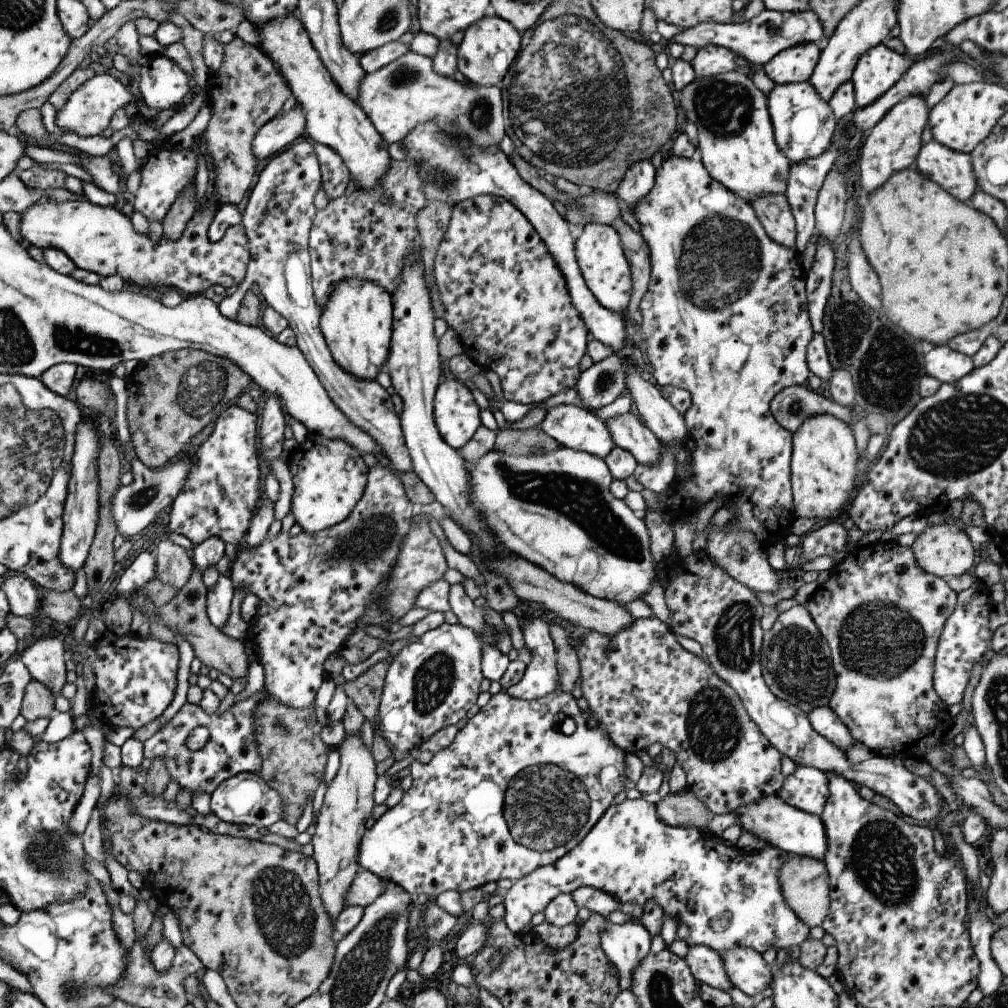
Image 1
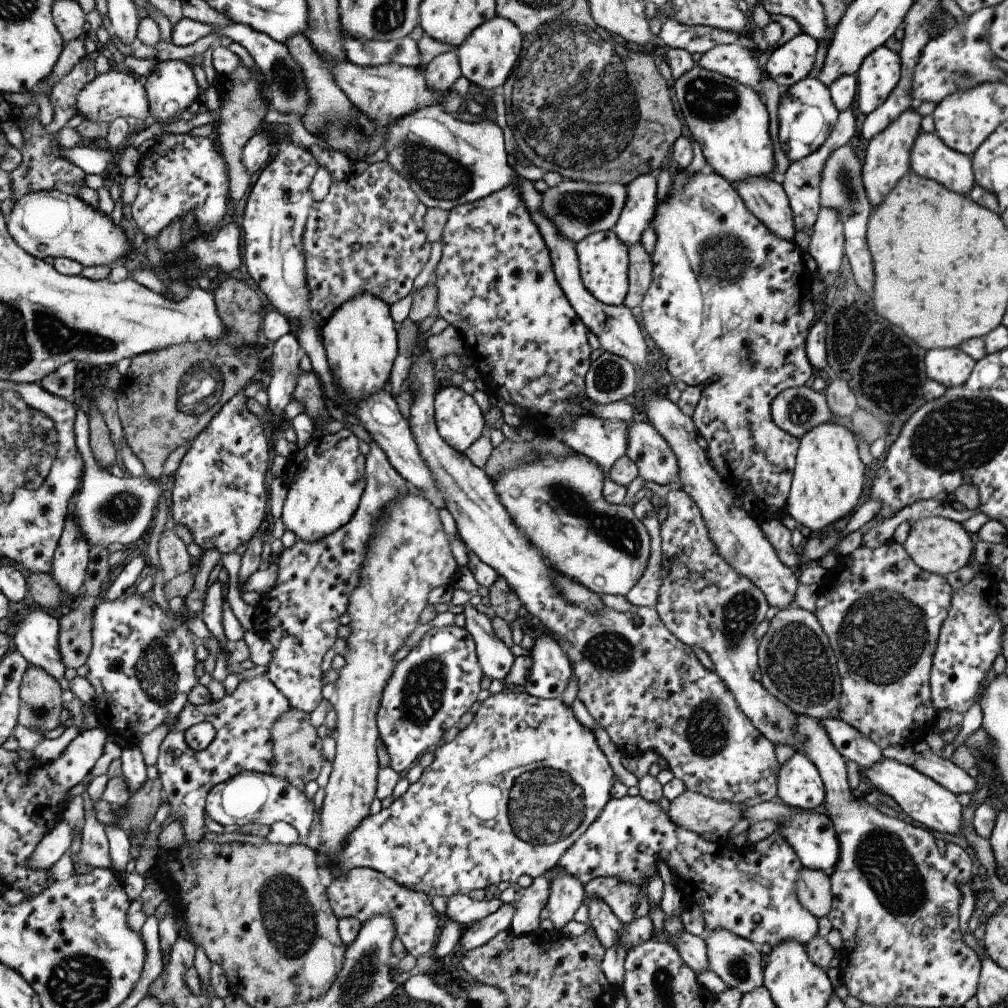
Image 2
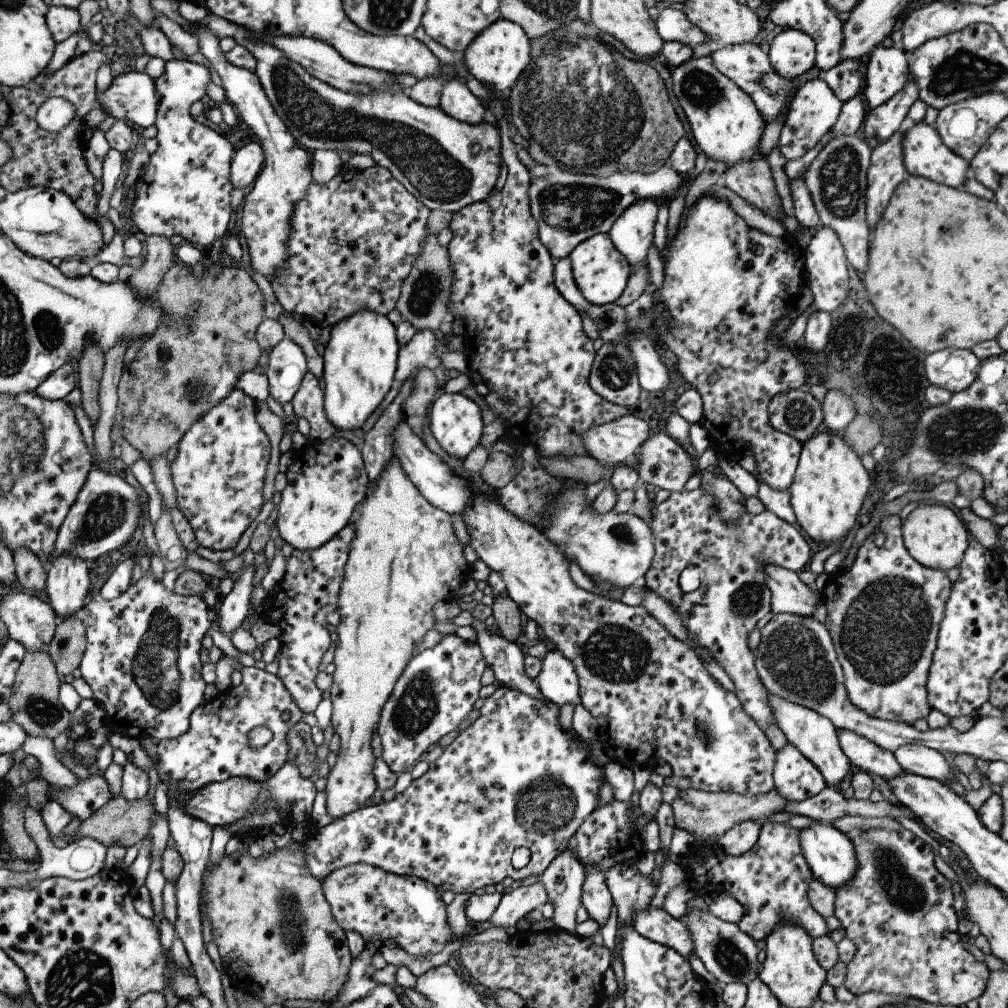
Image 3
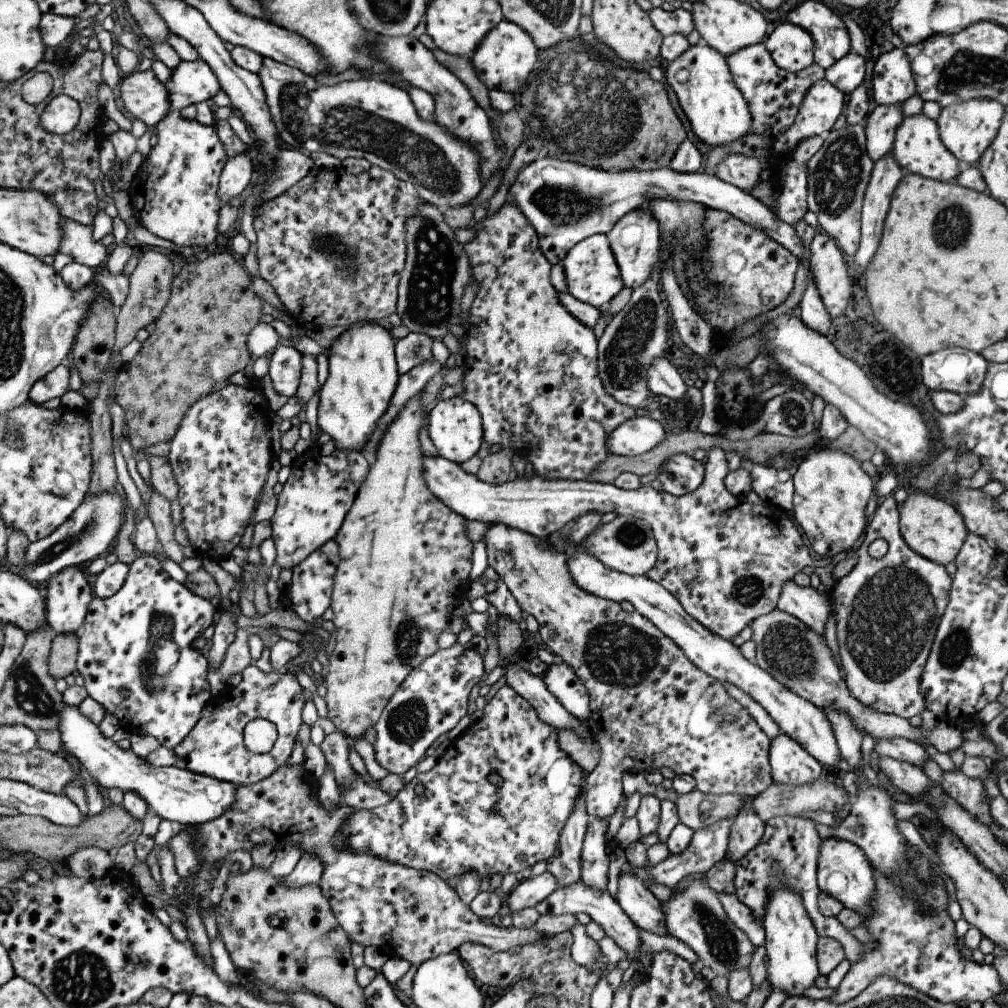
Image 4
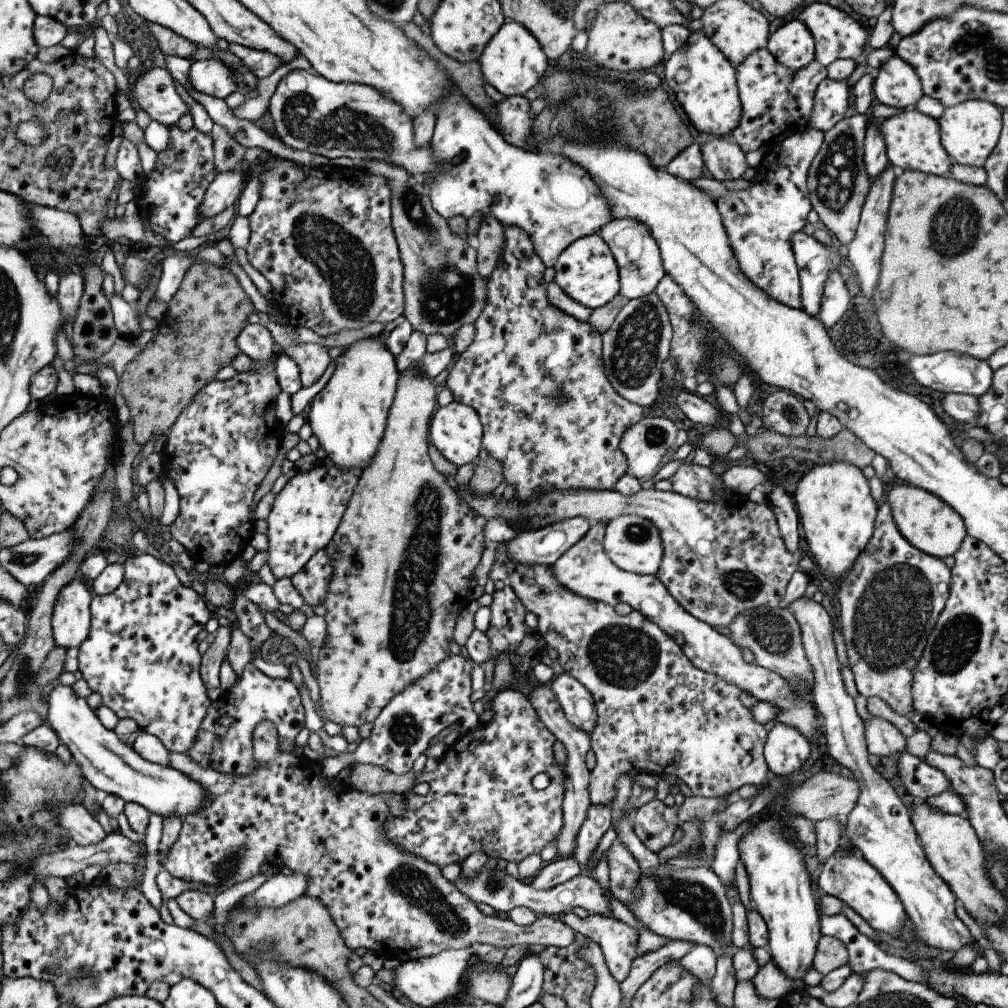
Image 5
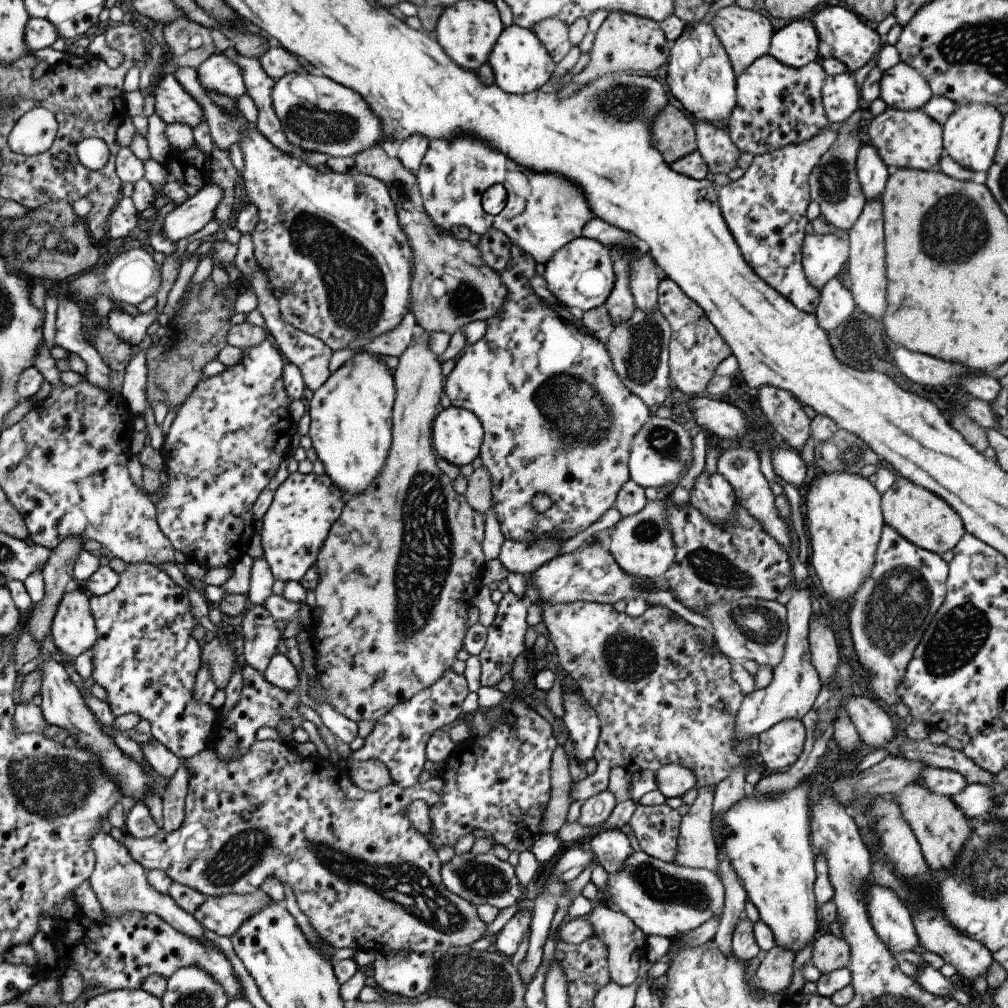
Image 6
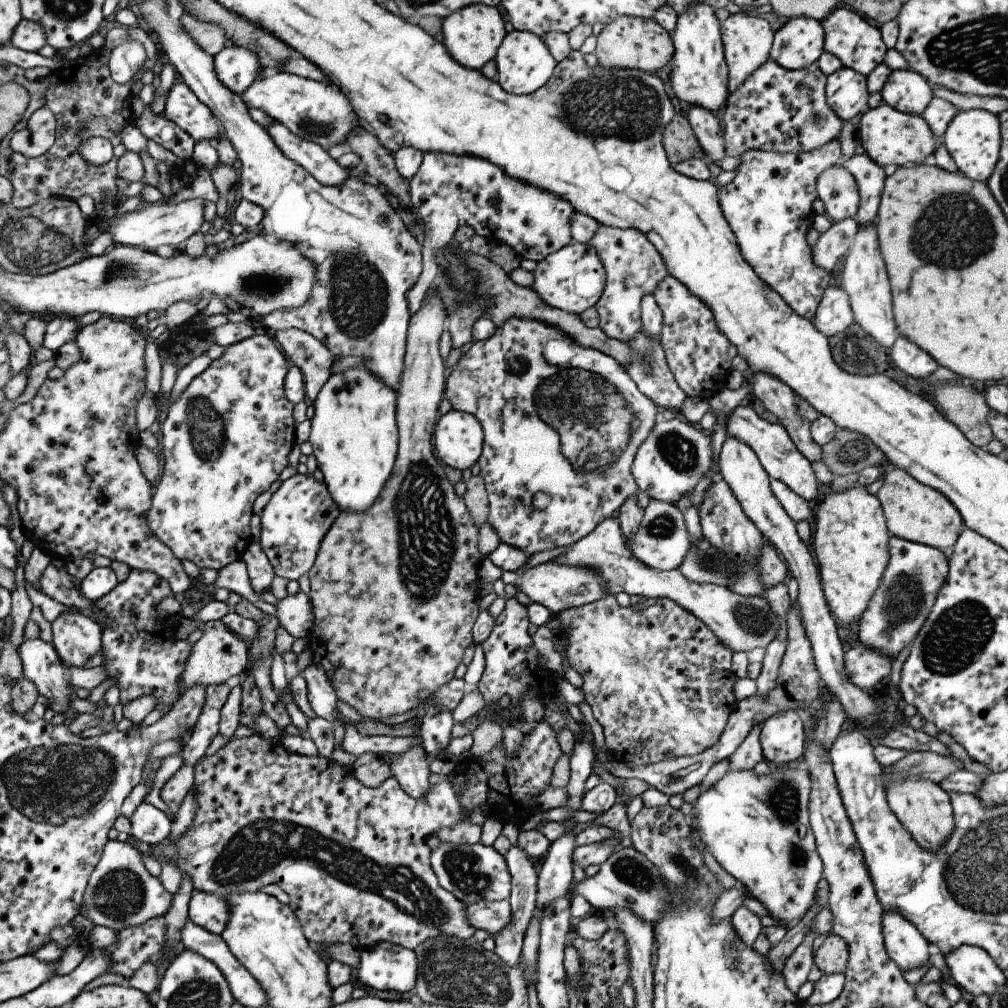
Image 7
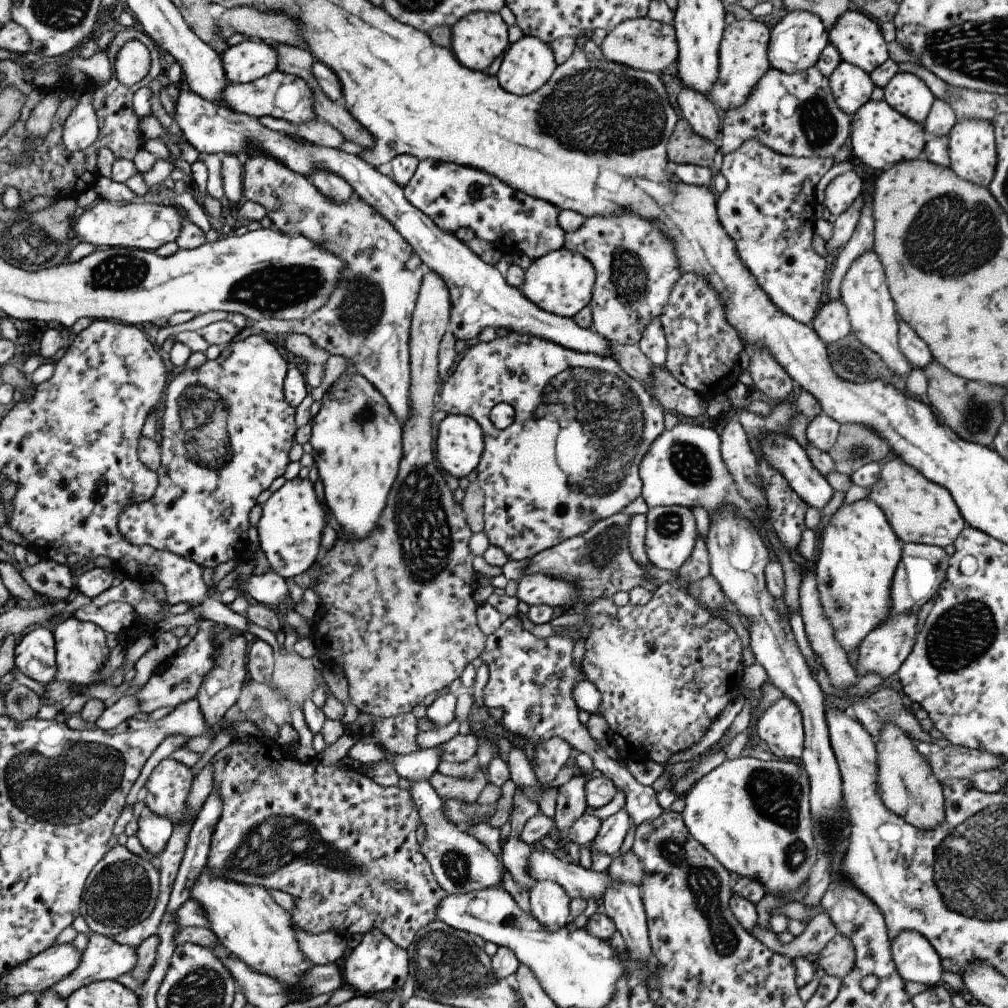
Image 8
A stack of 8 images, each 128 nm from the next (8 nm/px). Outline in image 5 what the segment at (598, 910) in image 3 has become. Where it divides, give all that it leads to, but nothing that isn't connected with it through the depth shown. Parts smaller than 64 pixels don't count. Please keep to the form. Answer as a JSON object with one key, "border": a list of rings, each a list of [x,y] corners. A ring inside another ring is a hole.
{"border":[[[590,805],[586,820],[577,834],[577,845],[573,852],[573,858],[580,865],[581,874],[587,874],[588,862],[594,850],[600,844],[600,838],[606,834],[612,822],[610,807],[602,805]]]}

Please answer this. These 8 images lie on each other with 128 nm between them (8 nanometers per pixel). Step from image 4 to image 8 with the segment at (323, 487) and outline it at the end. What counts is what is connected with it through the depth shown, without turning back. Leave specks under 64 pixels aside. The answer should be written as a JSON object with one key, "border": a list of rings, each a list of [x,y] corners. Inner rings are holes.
{"border":[[[294,478],[272,493],[262,505],[262,514],[256,528],[260,540],[260,550],[264,552],[270,569],[286,580],[306,573],[316,563],[320,552],[322,532],[326,526],[326,516],[331,510],[318,499],[314,484],[307,478]]]}

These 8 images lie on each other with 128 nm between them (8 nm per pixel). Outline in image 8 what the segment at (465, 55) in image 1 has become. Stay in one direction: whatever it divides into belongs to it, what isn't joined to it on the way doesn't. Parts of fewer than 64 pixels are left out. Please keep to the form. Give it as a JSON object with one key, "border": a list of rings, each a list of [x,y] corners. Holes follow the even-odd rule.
{"border":[[[522,35],[505,50],[496,78],[509,93],[529,95],[550,80],[556,67],[548,43],[532,35]]]}

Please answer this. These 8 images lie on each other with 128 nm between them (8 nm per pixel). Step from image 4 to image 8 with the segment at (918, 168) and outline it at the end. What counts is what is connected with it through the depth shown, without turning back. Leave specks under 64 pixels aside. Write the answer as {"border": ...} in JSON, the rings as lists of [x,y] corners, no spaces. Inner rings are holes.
{"border":[[[868,101],[853,114],[851,136],[848,142],[852,159],[872,170],[883,170],[890,164],[909,161],[924,156],[927,134],[923,124],[906,118],[886,101]]]}

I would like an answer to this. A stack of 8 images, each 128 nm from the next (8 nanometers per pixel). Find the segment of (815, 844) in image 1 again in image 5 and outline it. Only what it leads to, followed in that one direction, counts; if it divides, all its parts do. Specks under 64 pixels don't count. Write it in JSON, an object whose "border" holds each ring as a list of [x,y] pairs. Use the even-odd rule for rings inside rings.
{"border":[[[838,849],[822,864],[819,874],[821,893],[839,898],[855,910],[873,929],[899,938],[901,926],[907,917],[905,908],[886,879],[860,853],[850,849]]]}

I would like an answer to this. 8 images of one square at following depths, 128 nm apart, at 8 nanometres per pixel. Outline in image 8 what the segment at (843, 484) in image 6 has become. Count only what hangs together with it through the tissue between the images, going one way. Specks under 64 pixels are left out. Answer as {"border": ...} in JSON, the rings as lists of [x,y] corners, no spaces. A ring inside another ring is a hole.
{"border":[[[862,499],[851,504],[844,503],[828,521],[828,526],[822,532],[820,556],[816,559],[816,588],[820,594],[820,606],[828,624],[832,626],[836,644],[848,654],[856,650],[862,640],[874,628],[890,617],[890,588],[894,572],[902,556],[903,542],[890,527],[885,512],[870,499]]]}

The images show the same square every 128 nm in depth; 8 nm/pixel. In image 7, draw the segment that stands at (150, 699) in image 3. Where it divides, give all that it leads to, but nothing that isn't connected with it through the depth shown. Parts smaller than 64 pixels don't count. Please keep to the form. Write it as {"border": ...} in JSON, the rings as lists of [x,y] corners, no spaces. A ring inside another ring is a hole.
{"border":[[[131,569],[126,580],[119,582],[106,596],[93,601],[90,609],[96,617],[107,621],[102,628],[101,667],[108,678],[116,678],[115,686],[121,692],[119,703],[124,706],[142,695],[152,695],[161,717],[181,697],[181,676],[193,647],[190,642],[176,642],[174,638],[170,642],[156,640],[156,628],[162,628],[156,606],[168,596],[174,597],[174,594],[167,580],[149,570]]]}

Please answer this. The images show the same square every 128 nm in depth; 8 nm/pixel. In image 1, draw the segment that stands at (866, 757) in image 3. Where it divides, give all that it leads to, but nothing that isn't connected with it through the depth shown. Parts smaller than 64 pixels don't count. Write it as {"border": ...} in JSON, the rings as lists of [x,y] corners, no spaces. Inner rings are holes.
{"border":[[[828,705],[810,710],[807,717],[818,734],[827,738],[844,752],[851,744],[857,743],[850,734],[849,728],[844,726],[838,715]]]}

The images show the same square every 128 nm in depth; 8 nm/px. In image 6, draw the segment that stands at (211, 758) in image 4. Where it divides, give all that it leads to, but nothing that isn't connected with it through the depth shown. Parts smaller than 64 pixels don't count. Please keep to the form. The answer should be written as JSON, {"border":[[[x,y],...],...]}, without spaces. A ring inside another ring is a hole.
{"border":[[[242,664],[240,666],[243,676],[243,688],[239,701],[227,713],[220,713],[216,709],[211,735],[207,740],[207,748],[220,752],[219,758],[223,761],[232,761],[244,755],[254,744],[256,732],[264,726],[276,729],[282,719],[292,721],[293,730],[301,726],[304,718],[298,711],[298,694],[296,691],[274,686],[265,679],[265,676],[255,668]]]}

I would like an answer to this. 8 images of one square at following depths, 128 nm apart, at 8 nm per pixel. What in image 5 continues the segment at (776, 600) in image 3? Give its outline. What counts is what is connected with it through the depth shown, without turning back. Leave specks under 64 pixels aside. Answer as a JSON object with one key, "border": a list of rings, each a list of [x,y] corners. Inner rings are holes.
{"border":[[[800,597],[792,602],[790,609],[801,628],[803,647],[809,663],[813,666],[815,683],[812,703],[821,716],[825,749],[842,767],[852,771],[859,784],[859,797],[853,811],[843,823],[844,838],[848,838],[854,848],[864,857],[894,889],[902,901],[907,917],[915,924],[917,939],[924,944],[939,948],[950,956],[966,944],[974,945],[983,956],[984,949],[970,935],[968,927],[954,912],[956,898],[950,887],[932,868],[926,858],[923,846],[918,841],[915,826],[902,799],[894,788],[870,763],[865,739],[865,722],[860,718],[852,696],[848,694],[840,673],[841,664],[836,658],[833,623],[822,603],[808,597]]]}

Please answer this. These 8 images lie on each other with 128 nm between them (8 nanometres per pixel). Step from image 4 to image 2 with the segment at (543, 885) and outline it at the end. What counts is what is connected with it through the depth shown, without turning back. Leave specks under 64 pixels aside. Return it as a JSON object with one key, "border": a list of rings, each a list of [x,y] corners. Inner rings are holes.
{"border":[[[514,902],[503,904],[494,914],[489,914],[464,929],[459,940],[464,952],[481,947],[492,940],[500,931],[508,929],[513,919],[513,904]]]}

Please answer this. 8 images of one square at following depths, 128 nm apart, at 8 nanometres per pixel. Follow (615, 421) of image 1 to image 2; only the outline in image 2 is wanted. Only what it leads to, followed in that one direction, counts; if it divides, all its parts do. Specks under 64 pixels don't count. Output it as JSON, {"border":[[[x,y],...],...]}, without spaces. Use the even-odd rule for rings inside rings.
{"border":[[[630,421],[627,430],[627,455],[637,464],[639,475],[656,484],[676,480],[678,461],[666,440],[646,422]]]}

